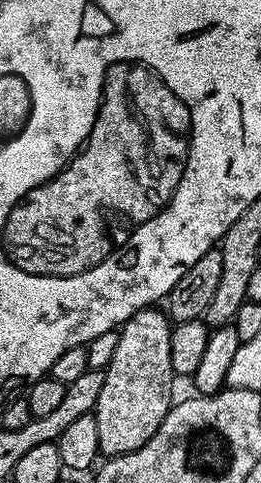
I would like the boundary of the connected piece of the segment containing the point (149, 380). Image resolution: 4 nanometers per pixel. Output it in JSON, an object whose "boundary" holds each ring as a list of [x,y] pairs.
{"boundary":[[[146,308],[125,321],[119,330],[119,348],[111,356],[111,364],[105,367],[103,388],[100,389],[97,407],[93,410],[95,424],[99,424],[99,448],[101,454],[112,456],[135,452],[155,436],[159,424],[167,416],[170,406],[174,405],[173,381],[175,375],[171,368],[171,319],[164,309]]]}

